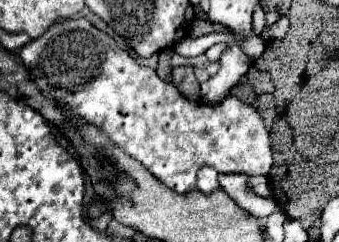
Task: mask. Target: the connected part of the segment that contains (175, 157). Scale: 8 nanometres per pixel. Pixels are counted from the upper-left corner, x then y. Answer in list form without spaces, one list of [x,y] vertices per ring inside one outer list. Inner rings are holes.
[[[87,19],[55,23],[45,31],[45,35],[27,43],[19,57],[31,69],[31,77],[45,97],[65,103],[73,117],[79,115],[105,131],[115,145],[119,145],[129,157],[143,163],[151,175],[177,193],[189,193],[195,189],[195,175],[201,165],[211,165],[219,173],[269,175],[273,163],[269,133],[263,119],[251,105],[241,103],[237,97],[227,97],[221,105],[211,107],[181,97],[171,83],[163,81],[153,69],[137,65],[137,61],[121,49],[113,37],[95,29]]]

